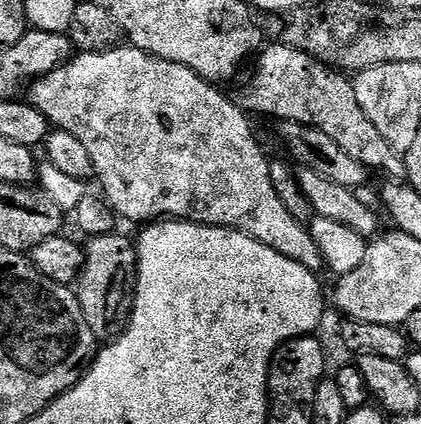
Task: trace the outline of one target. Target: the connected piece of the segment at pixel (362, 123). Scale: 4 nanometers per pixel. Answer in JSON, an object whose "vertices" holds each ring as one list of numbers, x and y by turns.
{"vertices":[[270,44,258,53,254,61,255,73,243,88,241,104,248,113,276,116,279,122,292,120,308,124,321,130,321,134,329,134,329,138,333,138,345,154,357,158,357,162,367,169,388,172,391,178,404,175,405,164,400,153,393,151,389,142,381,138,381,130,369,122,365,110,361,110,361,102,357,102,354,83,342,71,332,68,330,64,322,64,317,58,288,44]]}

